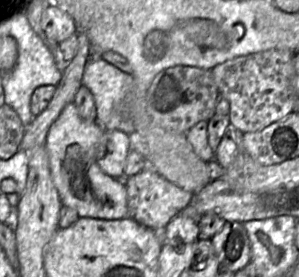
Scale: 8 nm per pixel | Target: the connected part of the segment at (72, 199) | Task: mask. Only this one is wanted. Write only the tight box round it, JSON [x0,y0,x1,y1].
[44,102,129,220]

